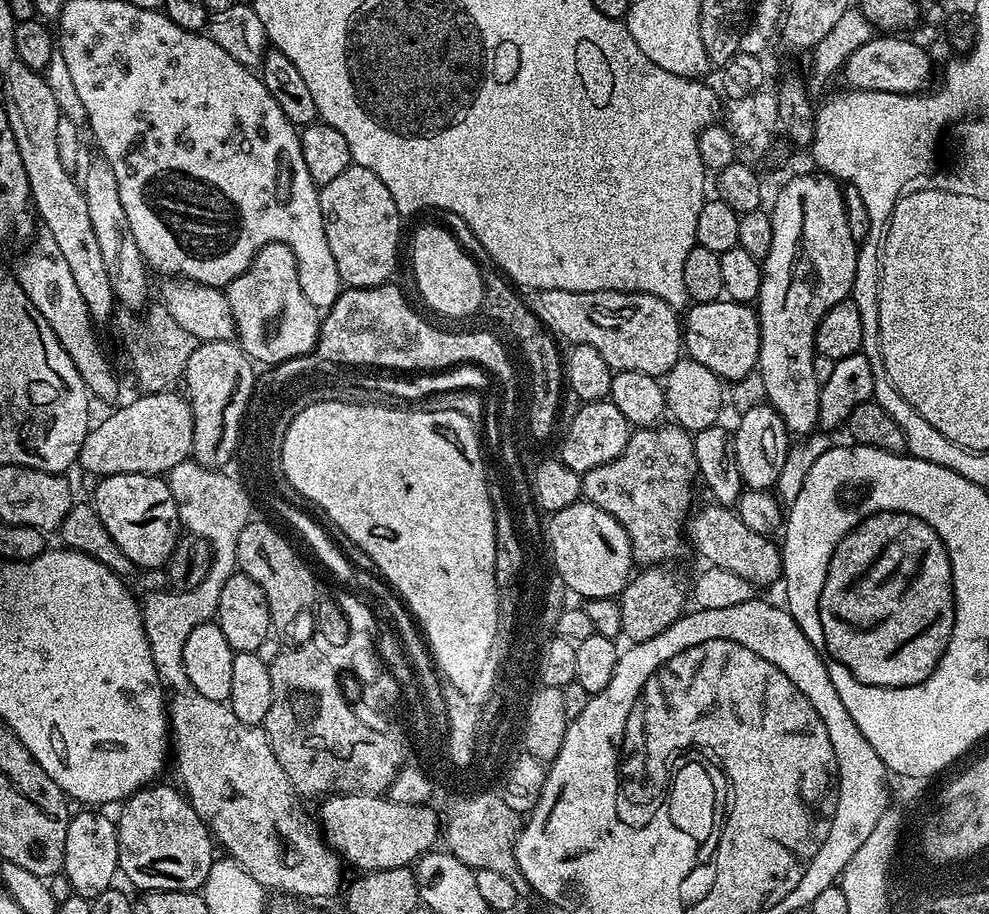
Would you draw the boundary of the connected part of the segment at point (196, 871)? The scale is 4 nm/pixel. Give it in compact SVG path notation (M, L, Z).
M149 786L123 801L116 820L120 843L119 871L124 872L144 892L195 892L203 889L214 861L214 837L192 805L172 788Z

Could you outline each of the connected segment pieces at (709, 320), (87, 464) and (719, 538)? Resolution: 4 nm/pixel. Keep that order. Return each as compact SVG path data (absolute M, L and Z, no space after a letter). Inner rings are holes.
M721 298L705 304L693 303L687 309L682 320L682 344L687 355L702 363L714 372L724 382L740 380L748 371L755 369L758 364L758 316L749 305L737 304L736 301Z
M161 390L148 392L130 404L114 411L98 426L93 425L83 439L77 456L77 465L86 473L103 478L118 473L146 473L148 475L165 475L172 468L191 455L193 442L192 408L180 395L172 394L173 391Z
M706 507L693 517L690 536L691 539L693 536L697 550L709 565L736 574L751 586L768 586L771 582L778 582L783 575L784 556L781 549L779 552L765 533L746 526L733 509Z

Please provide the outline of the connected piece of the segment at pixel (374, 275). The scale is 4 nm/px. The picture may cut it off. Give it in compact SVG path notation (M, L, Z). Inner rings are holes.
M352 164L334 182L319 189L320 209L324 215L326 242L334 254L341 281L349 288L372 288L393 279L396 255L400 252L402 213L394 206L386 182L370 170Z

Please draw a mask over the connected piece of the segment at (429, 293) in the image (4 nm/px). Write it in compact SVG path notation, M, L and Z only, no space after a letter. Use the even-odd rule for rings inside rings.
M428 224L412 236L412 276L420 296L444 316L468 316L481 311L486 300L482 268L468 257L468 252L444 228Z

